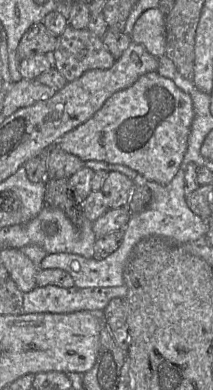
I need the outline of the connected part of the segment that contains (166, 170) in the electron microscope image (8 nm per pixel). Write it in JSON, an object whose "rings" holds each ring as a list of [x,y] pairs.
{"rings":[[[157,72],[141,76],[133,85],[114,93],[86,122],[64,134],[55,144],[61,150],[86,161],[120,164],[137,172],[146,183],[166,185],[175,177],[188,149],[188,138],[194,118],[193,102],[175,83]]]}

